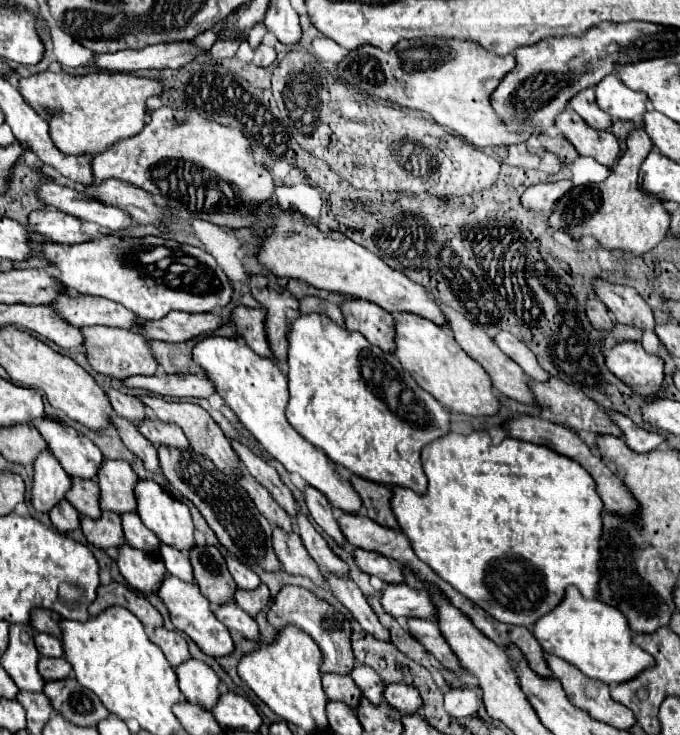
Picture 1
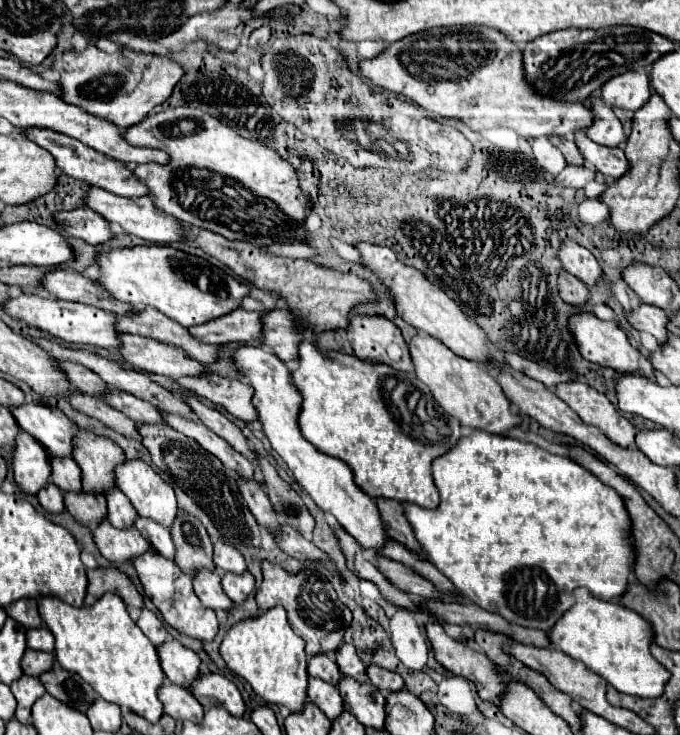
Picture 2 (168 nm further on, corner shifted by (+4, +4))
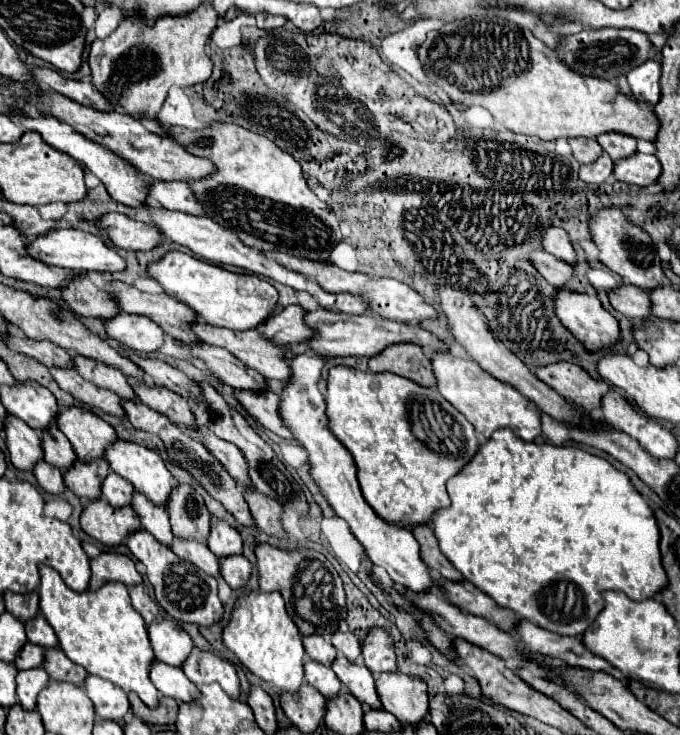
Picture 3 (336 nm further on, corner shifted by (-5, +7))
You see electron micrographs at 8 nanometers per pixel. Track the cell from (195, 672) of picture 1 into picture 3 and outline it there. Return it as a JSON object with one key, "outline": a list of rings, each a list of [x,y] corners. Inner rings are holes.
{"outline":[[[159,620],[147,626],[149,640],[155,650],[157,660],[181,668],[183,662],[193,652],[193,640],[175,620]]]}

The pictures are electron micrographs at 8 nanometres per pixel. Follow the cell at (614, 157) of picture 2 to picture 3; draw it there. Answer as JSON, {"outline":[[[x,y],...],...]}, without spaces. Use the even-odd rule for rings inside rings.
{"outline":[[[635,152],[633,156],[627,156],[623,160],[615,160],[613,176],[625,184],[635,186],[649,186],[655,184],[657,174],[661,174],[661,164],[651,154]]]}

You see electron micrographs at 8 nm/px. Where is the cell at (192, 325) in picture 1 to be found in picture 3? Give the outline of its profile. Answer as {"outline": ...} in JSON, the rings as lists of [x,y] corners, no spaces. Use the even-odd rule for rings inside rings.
{"outline":[[[287,306],[281,308],[281,312],[273,312],[267,320],[263,320],[255,330],[265,334],[269,342],[283,346],[293,342],[305,342],[305,336],[309,336],[309,328],[301,324],[301,316],[305,310],[301,306]]]}

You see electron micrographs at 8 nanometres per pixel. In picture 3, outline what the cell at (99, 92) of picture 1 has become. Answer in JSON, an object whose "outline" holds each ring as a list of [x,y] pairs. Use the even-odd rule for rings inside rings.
{"outline":[[[209,4],[199,6],[189,16],[157,20],[153,26],[145,26],[139,20],[123,20],[107,38],[103,38],[103,40],[97,38],[91,44],[89,68],[91,68],[93,88],[99,94],[103,94],[109,100],[109,104],[113,104],[115,110],[125,112],[125,114],[133,116],[135,120],[155,118],[157,112],[161,110],[161,104],[167,98],[167,90],[171,86],[187,88],[197,82],[205,82],[209,78],[211,60],[205,52],[205,44],[207,44],[209,34],[213,32],[215,24],[217,24],[217,14]]]}

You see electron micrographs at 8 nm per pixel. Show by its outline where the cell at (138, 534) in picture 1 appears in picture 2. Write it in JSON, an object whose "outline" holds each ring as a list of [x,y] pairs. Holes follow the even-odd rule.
{"outline":[[[112,487],[108,493],[106,493],[106,501],[108,501],[108,521],[114,525],[114,527],[134,527],[134,521],[138,517],[136,509],[132,507],[130,499],[118,489],[118,487]]]}

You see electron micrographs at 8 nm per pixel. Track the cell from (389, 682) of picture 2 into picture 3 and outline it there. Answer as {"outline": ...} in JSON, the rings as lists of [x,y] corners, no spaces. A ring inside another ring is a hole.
{"outline":[[[381,628],[373,630],[371,636],[367,636],[361,642],[363,648],[363,660],[365,666],[373,674],[381,672],[397,672],[397,662],[395,662],[395,652],[393,652],[393,640],[387,632]]]}

